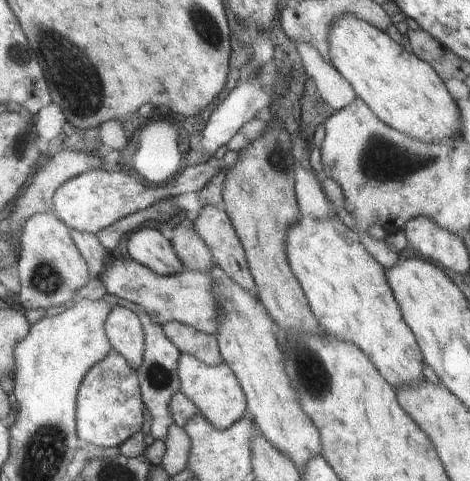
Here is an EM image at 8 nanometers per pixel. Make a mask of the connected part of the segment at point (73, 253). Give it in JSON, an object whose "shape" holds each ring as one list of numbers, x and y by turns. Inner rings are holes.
{"shape":[[49,212,32,215,25,223,21,259,16,270,22,283,18,301,27,310,65,305,89,281,87,262,71,239,69,227]]}

